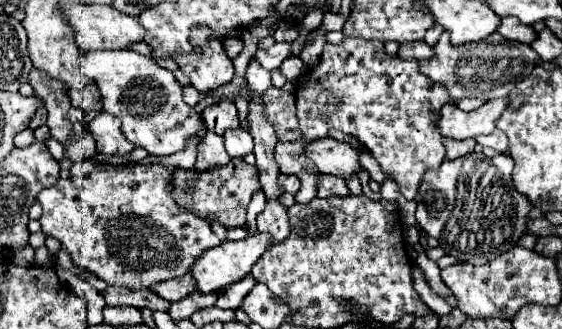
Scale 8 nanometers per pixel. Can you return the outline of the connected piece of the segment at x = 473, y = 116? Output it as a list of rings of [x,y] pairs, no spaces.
[[[492,99],[474,111],[462,111],[454,103],[442,107],[440,131],[444,137],[454,139],[470,139],[478,135],[490,135],[494,131],[494,123],[508,107],[508,99]]]

